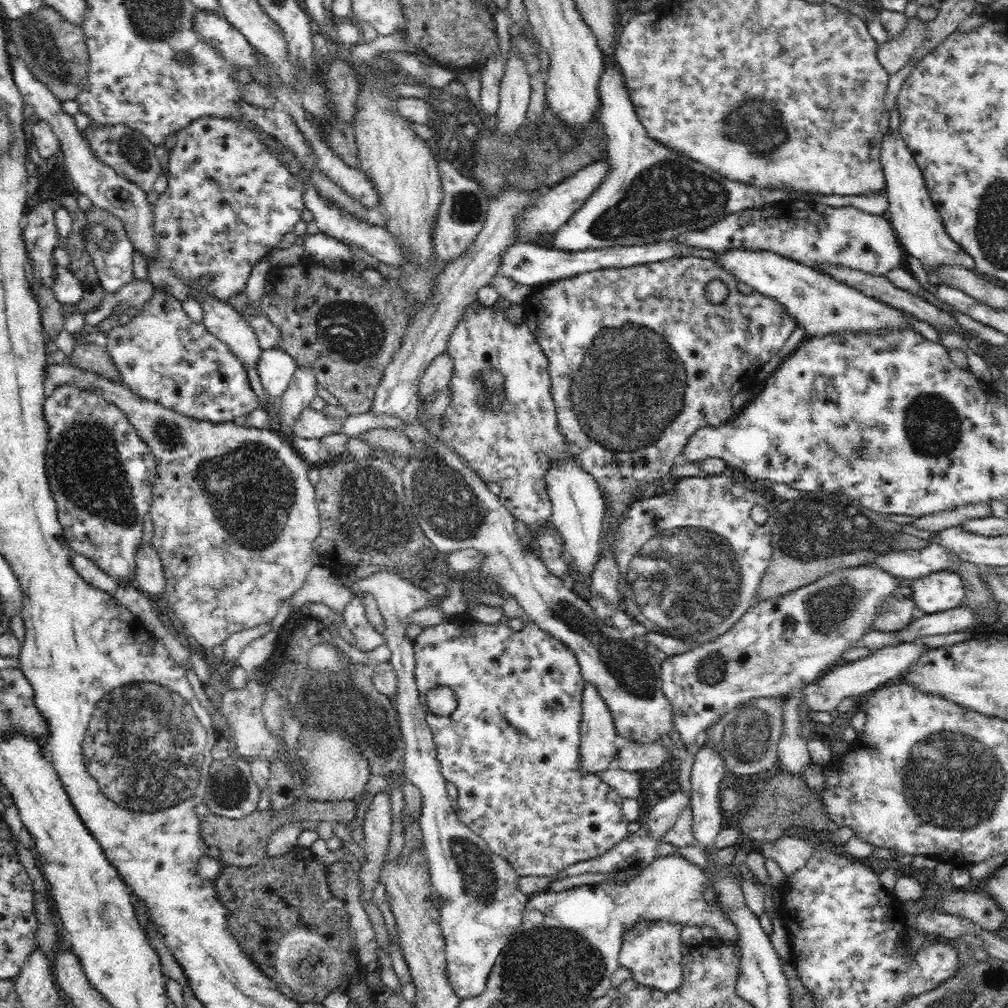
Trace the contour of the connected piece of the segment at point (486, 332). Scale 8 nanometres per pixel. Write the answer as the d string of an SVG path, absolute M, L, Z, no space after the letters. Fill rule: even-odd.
M478 300L468 307L460 320L451 341L448 342L448 349L456 359L456 366L454 378L450 382L452 400L445 413L448 427L443 431L444 438L456 447L456 452L464 455L486 482L492 481L501 485L500 502L514 518L529 527L544 527L544 533L538 537L542 548L541 560L552 574L567 580L566 565L561 557L562 538L550 523L551 502L544 488L543 474L552 459L570 454L568 448L571 446L565 442L557 423L549 389L545 352L526 323L522 326L512 326L506 322L502 310L493 314L491 306L481 305Z

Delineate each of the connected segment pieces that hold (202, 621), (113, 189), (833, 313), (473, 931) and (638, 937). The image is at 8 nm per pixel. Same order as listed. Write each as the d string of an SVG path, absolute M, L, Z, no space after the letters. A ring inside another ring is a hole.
M66 363L50 364L48 366L48 378L51 378L56 386L68 381L76 381L80 385L96 387L110 401L115 402L121 408L128 421L134 425L140 438L150 446L157 468L157 477L153 482L149 506L149 513L154 526L151 542L158 549L164 565L164 578L166 581L164 589L169 602L168 612L184 625L187 637L203 652L210 653L214 646L224 643L236 631L243 631L262 624L270 625L276 618L282 600L293 596L305 581L307 572L310 572L310 569L320 561L320 556L315 550L316 538L320 536L321 532L320 511L315 501L316 486L313 486L310 483L310 478L308 478L312 466L296 450L292 435L286 430L259 429L245 425L242 421L216 423L194 418L190 414L183 414L180 410L172 410L167 406L144 398L140 396L140 393L136 393L126 385L110 384L107 380L95 376L95 374L86 373L77 368L70 368ZM192 546L196 548L196 552L194 552L196 554L196 558L194 558L196 560L196 576L186 576L188 574L188 560L186 558L188 558Z
M12 57L12 69L15 70L16 85L22 93L23 102L30 104L35 110L37 119L46 121L59 141L60 153L64 153L64 165L67 174L79 193L84 193L93 204L99 208L106 208L110 213L120 217L126 223L126 231L130 235L130 241L134 247L140 249L146 258L150 258L153 246L152 238L152 210L146 201L146 191L128 177L116 173L112 167L96 160L90 149L86 147L86 141L82 137L80 128L76 126L74 115L64 110L62 100L48 85L40 82L32 71L25 65L20 57Z
M741 245L714 251L712 258L721 270L732 274L737 281L778 298L795 314L798 324L804 326L810 336L837 330L876 330L880 327L909 324L906 312L870 298L855 288L816 273L808 265L775 252Z
M374 570L367 577L348 585L348 589L354 595L369 592L373 594L377 601L378 609L386 621L389 630L387 636L387 646L392 651L390 662L394 665L397 673L397 690L394 705L397 709L397 719L401 730L401 735L405 745L405 766L403 771L407 780L420 788L422 792L422 804L424 804L424 814L420 817L420 824L423 834L424 854L429 868L430 882L432 888L439 894L447 896L449 901L440 908L443 935L445 938L445 971L447 985L454 991L459 998L478 994L487 981L489 971L492 970L497 956L501 954L504 946L512 934L523 922L524 910L530 896L522 890L520 880L522 876L514 869L514 865L502 858L499 854L492 852L485 840L478 836L468 825L462 822L460 814L454 811L446 786L448 781L444 778L440 763L436 759L436 744L426 718L426 711L419 699L419 691L415 682L415 657L413 652L413 642L406 639L406 619L412 612L424 609L427 603L431 603L438 596L449 596L448 587L444 583L419 583L404 578L402 571L393 570Z
M642 921L624 938L620 963L634 971L634 978L643 985L660 989L666 996L678 992L683 985L683 967L681 960L686 949L681 942L681 925L668 924L663 921Z

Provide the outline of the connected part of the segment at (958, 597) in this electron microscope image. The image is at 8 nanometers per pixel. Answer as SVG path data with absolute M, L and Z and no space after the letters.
M947 568L912 579L913 607L918 613L937 614L959 607L965 598L962 579Z

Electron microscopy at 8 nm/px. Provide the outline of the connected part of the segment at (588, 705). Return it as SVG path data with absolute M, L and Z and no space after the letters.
M589 685L582 698L582 710L577 768L582 776L596 776L614 764L613 740L617 734L608 707Z

